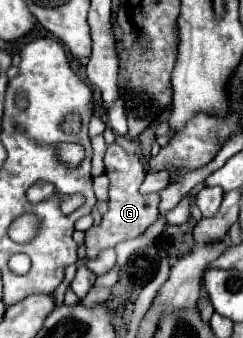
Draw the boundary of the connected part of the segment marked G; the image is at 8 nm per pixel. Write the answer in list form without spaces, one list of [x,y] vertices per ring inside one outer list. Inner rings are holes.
[[[111,143],[105,153],[105,175],[109,177],[109,211],[103,215],[99,225],[91,227],[85,233],[85,247],[87,247],[89,259],[95,259],[99,255],[99,251],[115,247],[121,241],[143,235],[147,231],[147,227],[151,227],[159,217],[159,209],[157,209],[159,195],[157,193],[151,193],[151,195],[139,193],[139,187],[141,187],[139,179],[141,179],[141,183],[145,179],[145,169],[143,169],[139,157],[127,155],[127,151],[123,147],[119,147],[117,143]]]

